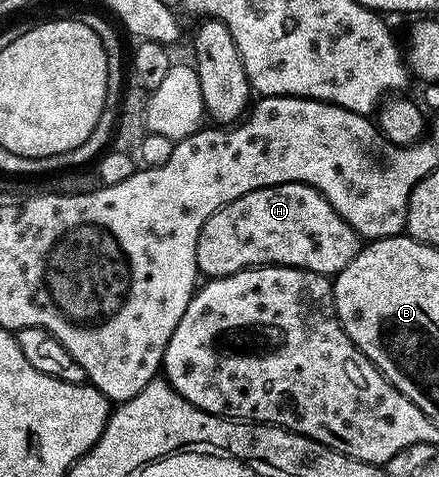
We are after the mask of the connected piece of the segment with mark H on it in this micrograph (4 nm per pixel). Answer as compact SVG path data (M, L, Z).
M299 182L265 186L220 208L204 224L196 244L199 275L223 278L249 266L291 266L336 276L358 255L360 239L316 188Z

